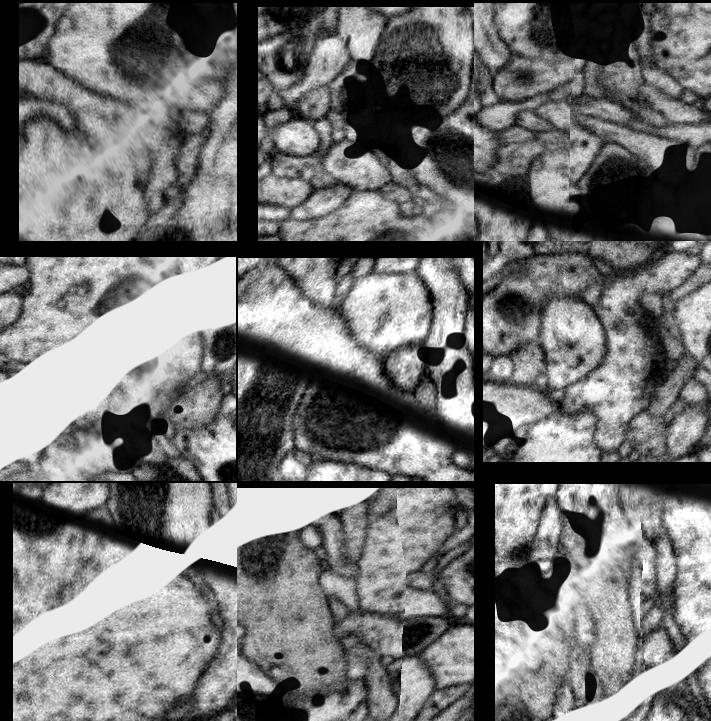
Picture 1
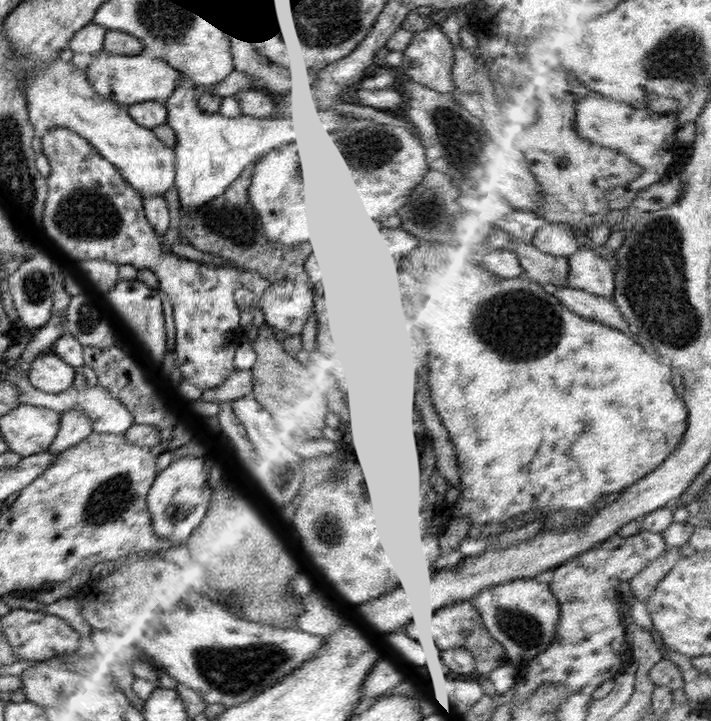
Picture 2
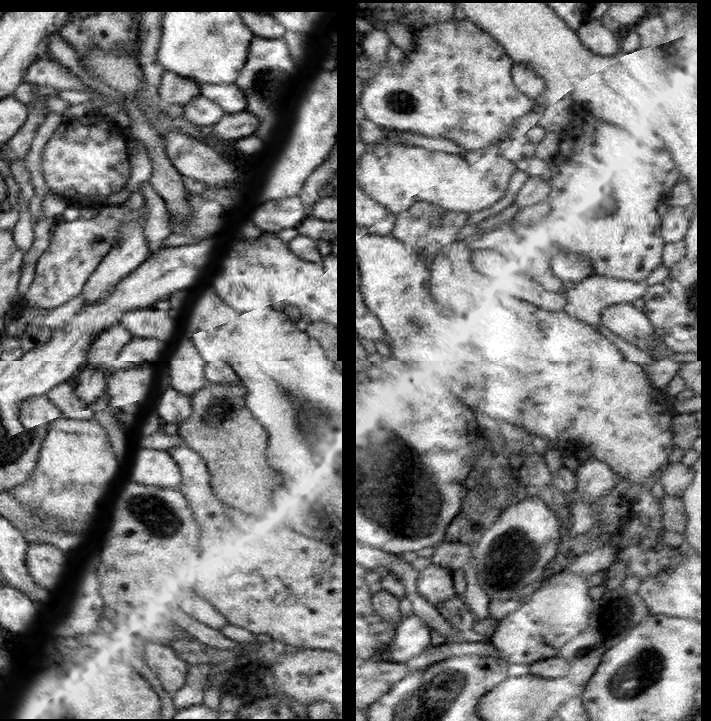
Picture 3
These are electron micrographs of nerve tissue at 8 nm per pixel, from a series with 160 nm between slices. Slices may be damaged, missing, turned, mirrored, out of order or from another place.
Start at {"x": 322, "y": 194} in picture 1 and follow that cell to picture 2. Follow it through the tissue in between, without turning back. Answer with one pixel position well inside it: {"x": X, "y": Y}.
{"x": 73, "y": 427}

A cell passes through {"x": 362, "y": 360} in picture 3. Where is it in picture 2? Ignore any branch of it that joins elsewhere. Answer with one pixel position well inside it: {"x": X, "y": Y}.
{"x": 279, "y": 384}

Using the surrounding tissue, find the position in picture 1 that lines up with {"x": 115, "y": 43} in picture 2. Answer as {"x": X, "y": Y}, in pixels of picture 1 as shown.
{"x": 391, "y": 276}

